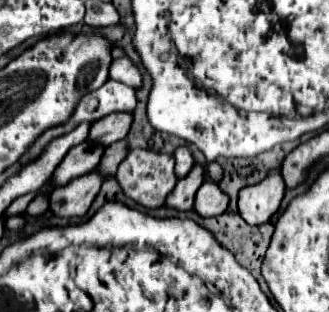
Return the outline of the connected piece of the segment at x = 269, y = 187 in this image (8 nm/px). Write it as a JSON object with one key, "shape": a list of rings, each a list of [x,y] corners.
{"shape":[[[274,170],[266,180],[262,180],[256,186],[246,186],[240,190],[238,208],[240,216],[250,226],[262,226],[266,224],[272,214],[278,212],[280,202],[284,198],[284,180],[278,170]]]}

